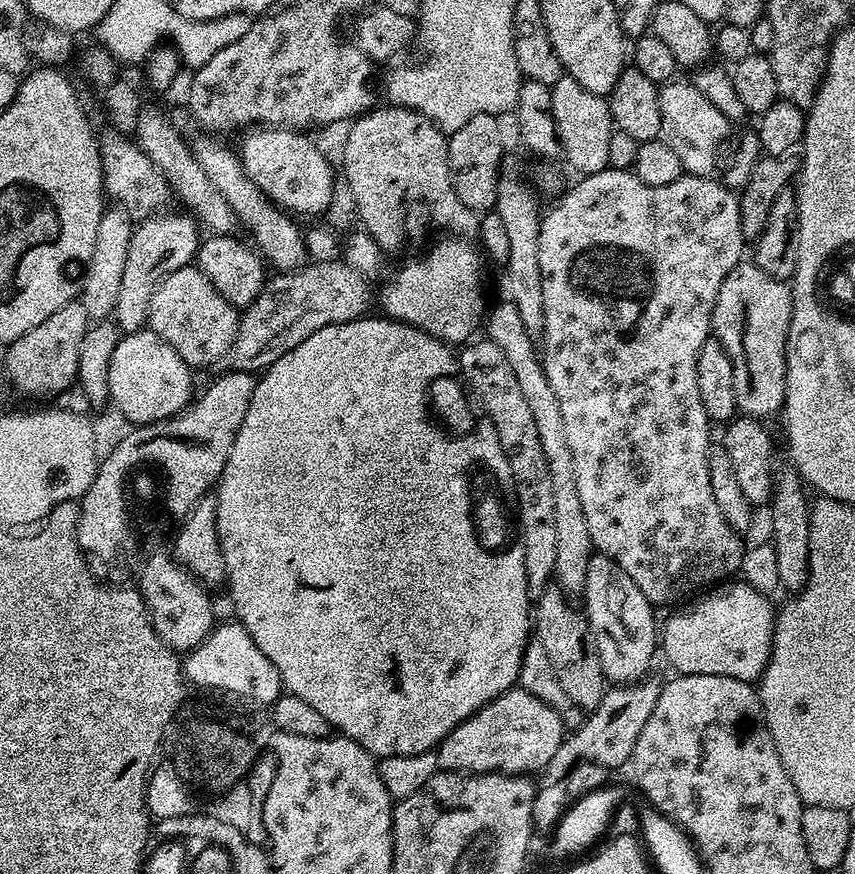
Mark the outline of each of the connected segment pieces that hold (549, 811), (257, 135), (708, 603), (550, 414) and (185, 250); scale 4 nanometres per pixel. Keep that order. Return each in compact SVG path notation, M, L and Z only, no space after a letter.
M645 678L637 680L635 684L621 684L612 686L605 691L597 708L587 713L586 719L575 729L573 734L565 735L564 740L554 753L554 758L542 769L542 777L536 789L534 798L534 810L532 822L537 829L547 828L552 830L559 823L566 809L566 797L564 795L564 780L570 774L570 770L580 761L598 762L598 766L615 770L629 763L632 751L638 742L638 734L642 734L642 726L646 726L650 713L654 711L654 702L658 702L661 681Z
M252 126L245 132L248 133L238 147L240 165L254 186L265 192L273 204L292 214L301 212L304 216L316 216L331 206L332 191L336 188L332 164L308 134L271 126Z
M721 582L697 595L693 604L685 603L681 612L676 612L662 624L662 656L676 667L682 676L690 674L718 674L726 678L738 678L749 682L759 681L772 657L772 635L776 632L777 609L765 593L754 590L743 582Z
M503 302L504 304L496 304L492 308L492 313L487 313L486 324L488 320L488 332L486 332L487 339L494 342L494 346L498 346L498 350L502 350L502 354L506 354L506 362L510 362L510 370L514 370L514 378L518 382L518 387L522 389L522 394L526 398L526 406L530 406L530 414L534 417L534 427L538 429L538 442L542 442L542 455L546 457L546 470L550 470L550 491L554 494L554 531L556 532L556 557L554 558L554 580L555 583L566 593L569 597L576 598L583 593L586 586L586 570L590 566L590 558L594 555L594 549L590 542L590 530L586 526L586 513L582 510L582 501L578 498L578 486L574 482L574 458L570 454L570 446L566 442L566 430L562 427L562 410L558 406L558 397L554 394L554 389L550 387L550 382L546 382L546 370L544 369L544 361L541 353L534 345L534 338L526 330L526 326L522 326L522 318L518 318L518 310L511 302Z
M168 211L150 215L133 227L130 250L126 250L126 266L122 269L122 282L119 283L118 302L114 302L111 313L121 333L141 331L148 323L150 298L161 280L169 272L187 268L195 261L202 239L197 221L191 215Z

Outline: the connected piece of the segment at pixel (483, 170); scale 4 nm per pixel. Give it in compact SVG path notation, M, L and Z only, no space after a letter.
M475 115L447 139L447 162L454 192L464 206L477 214L491 211L496 205L499 170L504 160L500 122L492 115Z

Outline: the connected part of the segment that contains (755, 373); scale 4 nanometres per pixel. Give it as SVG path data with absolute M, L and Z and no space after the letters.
M754 263L737 264L718 290L712 311L712 332L730 358L736 407L743 415L764 422L767 416L783 409L791 317L791 287L783 280L775 280Z

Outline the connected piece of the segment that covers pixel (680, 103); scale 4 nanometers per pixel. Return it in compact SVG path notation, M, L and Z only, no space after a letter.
M668 82L659 89L660 93L660 117L662 118L662 130L660 135L678 154L678 162L682 162L685 173L694 176L706 176L713 170L716 164L716 155L720 152L720 147L724 144L724 139L728 136L730 122L722 114L722 110L714 107L713 103L698 90L695 84L685 82L676 84Z

